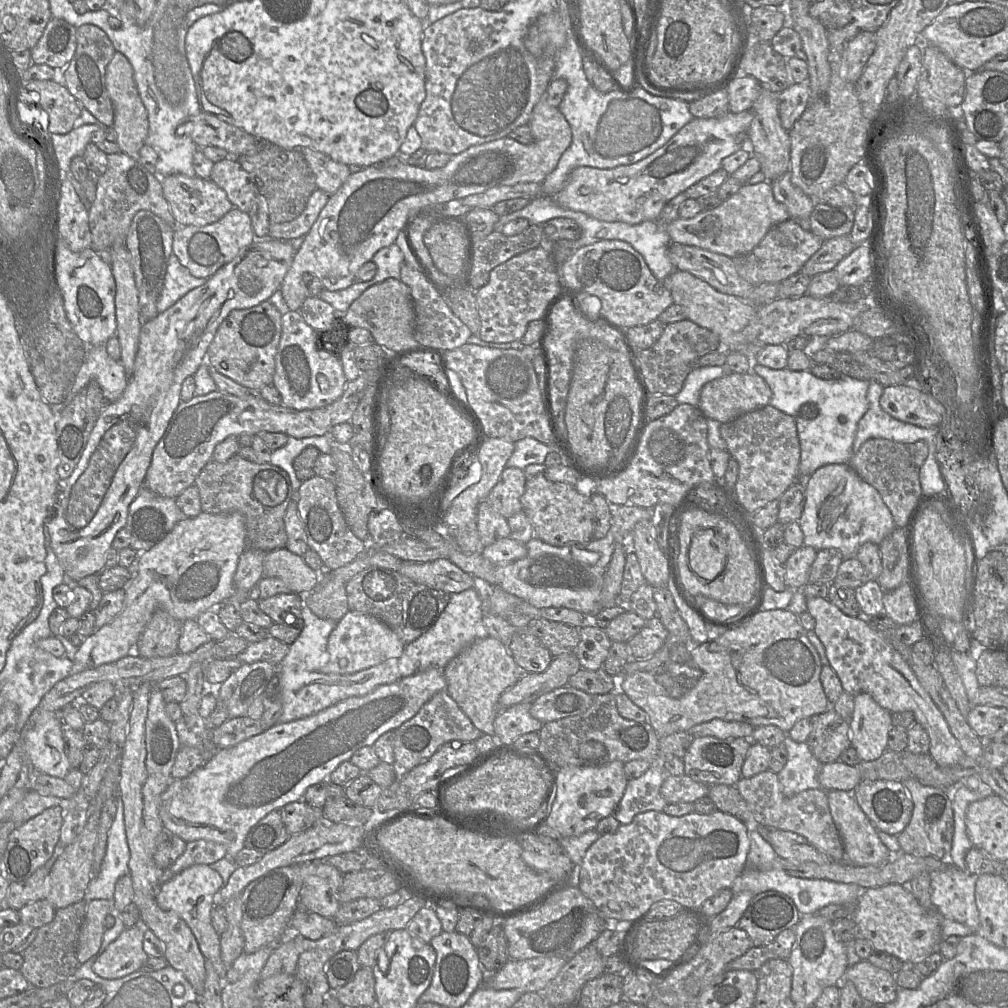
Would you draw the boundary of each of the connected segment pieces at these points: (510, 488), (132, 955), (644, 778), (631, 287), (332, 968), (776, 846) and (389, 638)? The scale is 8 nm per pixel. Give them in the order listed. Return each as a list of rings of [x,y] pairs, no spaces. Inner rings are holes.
[[[505,467],[497,484],[489,492],[485,501],[500,515],[508,519],[523,510],[520,498],[525,491],[527,477],[524,470]]]
[[[142,923],[126,928],[96,957],[93,971],[105,979],[118,979],[140,970],[149,958],[143,949],[146,930]]]
[[[653,763],[640,777],[627,782],[623,797],[614,812],[620,824],[626,825],[634,817],[647,811],[664,811],[667,802],[661,796],[660,788],[667,774],[658,763]]]
[[[601,240],[575,250],[559,267],[565,296],[569,297],[573,305],[577,305],[580,312],[587,318],[602,318],[624,329],[648,324],[672,305],[671,293],[652,274],[643,256],[629,243],[621,240]]]
[[[343,950],[334,955],[324,965],[331,990],[337,990],[352,981],[361,967],[357,952],[354,950]]]
[[[771,828],[766,835],[766,841],[779,857],[787,860],[817,864],[826,864],[832,861],[816,850],[805,837],[791,831]]]
[[[349,610],[329,635],[328,673],[353,674],[381,664],[390,658],[399,658],[404,651],[404,643],[384,622],[364,613]]]

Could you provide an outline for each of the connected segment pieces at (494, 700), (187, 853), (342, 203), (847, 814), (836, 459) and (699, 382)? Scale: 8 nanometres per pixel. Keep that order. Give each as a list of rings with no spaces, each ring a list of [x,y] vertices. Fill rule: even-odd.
[[[488,636],[478,639],[443,668],[446,691],[483,734],[495,735],[494,721],[499,713],[499,698],[517,682],[517,664],[507,647]]]
[[[205,839],[190,841],[186,844],[183,854],[171,866],[163,869],[160,885],[193,865],[211,865],[224,858],[226,854],[226,847],[221,843]]]
[[[546,91],[535,105],[528,125],[533,136],[530,144],[525,145],[506,136],[469,147],[452,156],[450,161],[441,168],[426,169],[421,165],[372,165],[352,169],[352,173],[342,186],[329,196],[310,231],[297,243],[293,261],[279,288],[289,310],[299,310],[308,297],[302,281],[304,273],[314,274],[320,279],[323,288],[329,291],[349,287],[355,282],[356,273],[363,264],[372,260],[375,253],[381,248],[395,243],[399,233],[402,232],[404,235],[412,220],[428,209],[453,199],[463,199],[473,194],[483,193],[494,187],[524,182],[542,183],[547,175],[556,168],[561,155],[570,146],[572,130],[558,107],[548,103]]]
[[[853,791],[826,792],[830,813],[844,847],[845,862],[855,866],[878,866],[887,862],[891,858],[891,853],[878,837],[878,830],[853,797]]]
[[[753,361],[751,371],[762,377],[770,387],[772,397],[769,405],[791,416],[796,422],[800,442],[798,480],[805,480],[817,469],[827,464],[845,464],[845,454],[842,454],[842,451],[839,452],[839,447],[842,446],[842,438],[843,440],[850,438],[850,447],[853,446],[858,427],[855,424],[860,421],[868,409],[867,390],[869,381],[847,376],[834,380],[822,380],[815,377],[810,371],[792,371],[788,368],[771,369]]]
[[[726,365],[694,367],[687,375],[681,391],[675,396],[679,404],[698,407],[700,392],[705,384],[733,373]]]

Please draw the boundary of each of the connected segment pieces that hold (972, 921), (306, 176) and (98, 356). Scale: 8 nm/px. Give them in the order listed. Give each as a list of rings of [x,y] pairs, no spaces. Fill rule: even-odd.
[[[948,866],[929,875],[933,909],[942,919],[962,923],[977,932],[980,925],[975,901],[977,876],[954,866]]]
[[[259,140],[254,151],[234,158],[251,175],[257,192],[266,199],[270,224],[291,222],[300,216],[317,188],[315,175],[299,149],[284,149]]]
[[[106,344],[88,348],[87,358],[63,401],[64,406],[67,406],[92,380],[98,383],[107,402],[118,400],[126,389],[128,376],[124,366],[121,361],[109,356]]]

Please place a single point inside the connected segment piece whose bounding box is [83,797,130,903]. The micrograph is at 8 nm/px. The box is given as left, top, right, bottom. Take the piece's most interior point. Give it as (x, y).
(115, 863)

